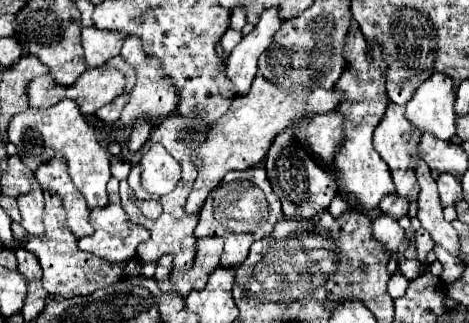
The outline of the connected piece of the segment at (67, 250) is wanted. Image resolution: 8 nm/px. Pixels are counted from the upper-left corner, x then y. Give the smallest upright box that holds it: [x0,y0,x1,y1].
[24,189,124,297]

